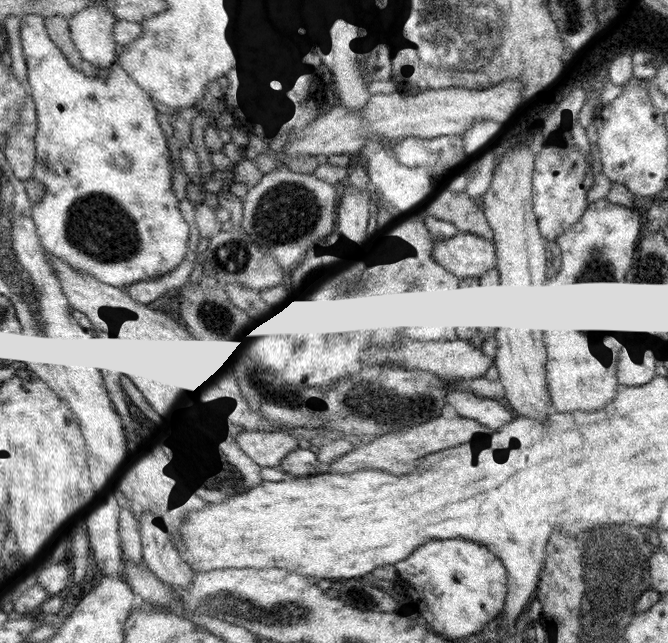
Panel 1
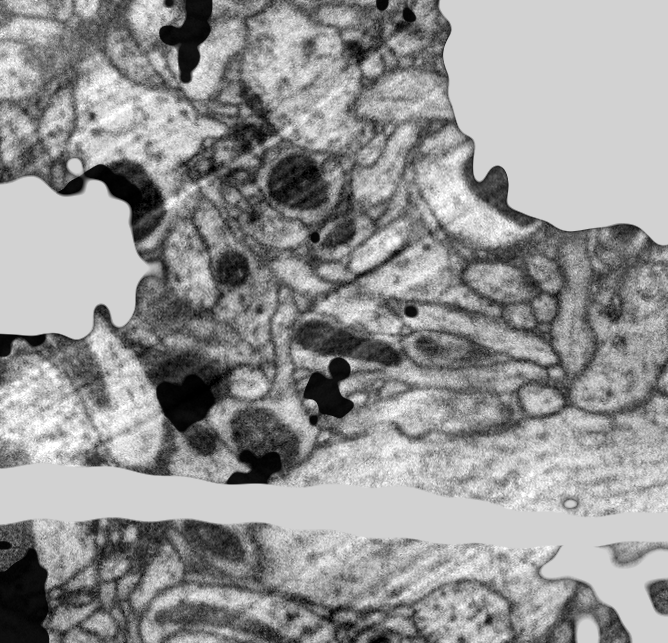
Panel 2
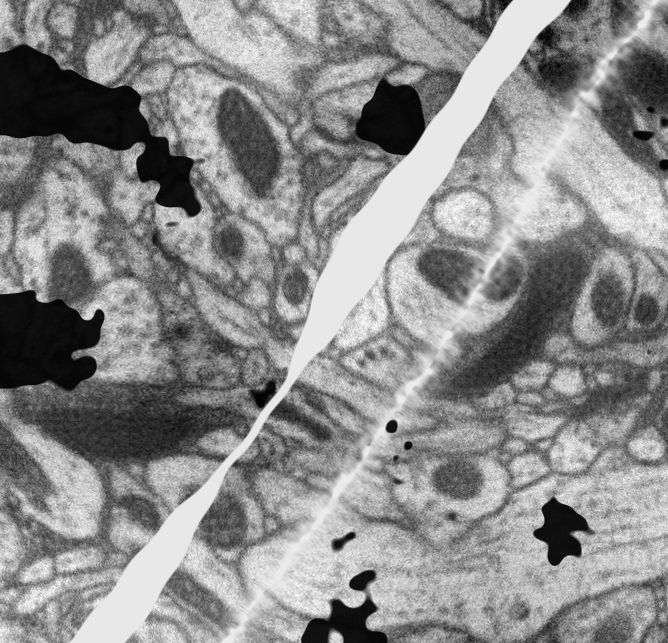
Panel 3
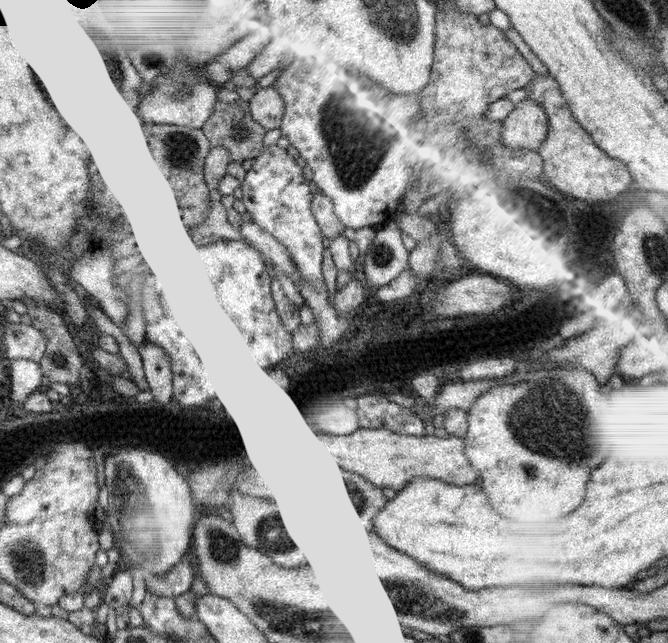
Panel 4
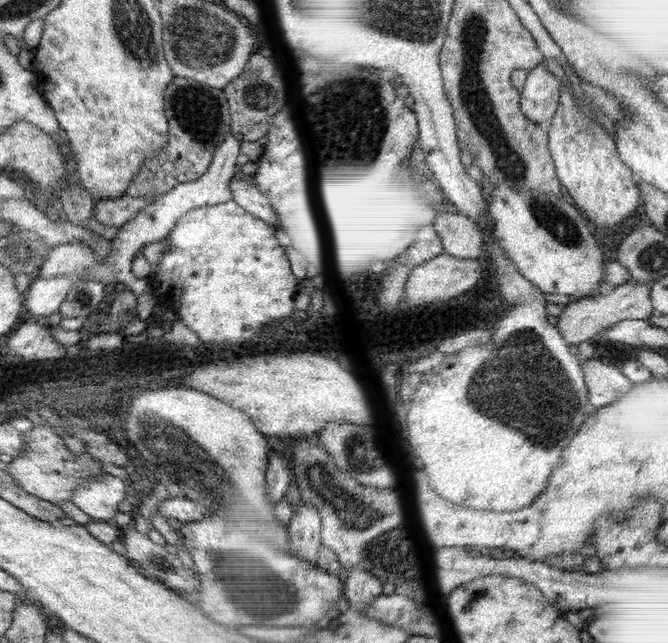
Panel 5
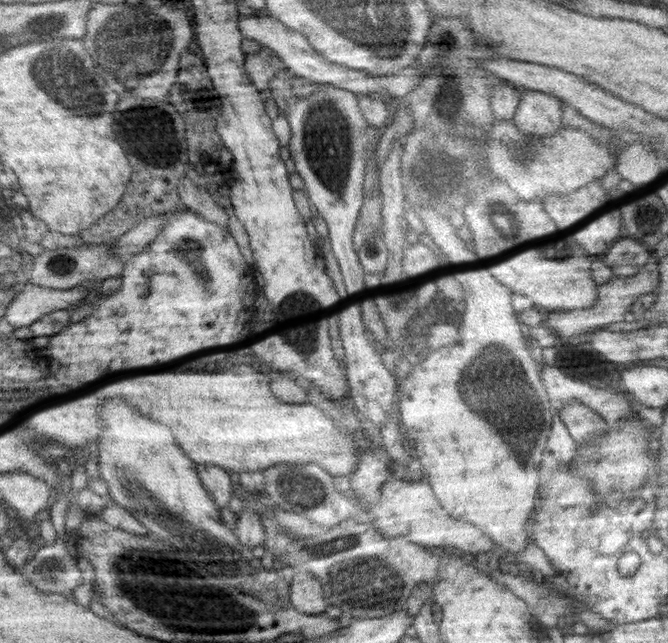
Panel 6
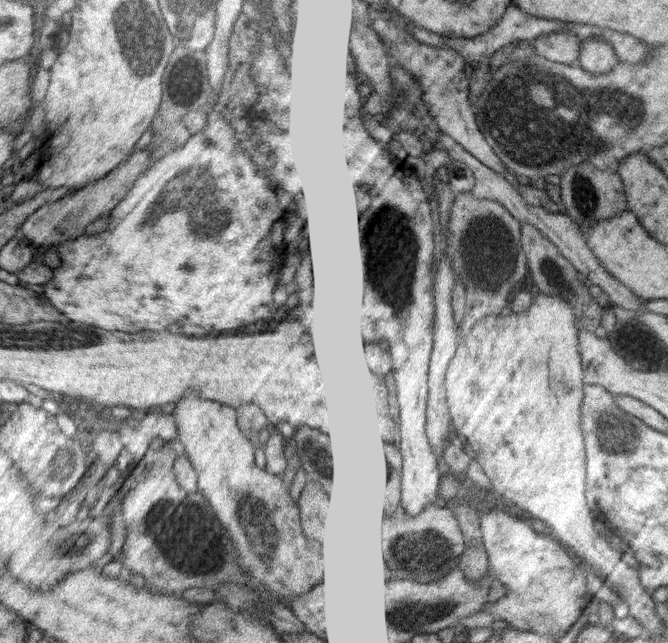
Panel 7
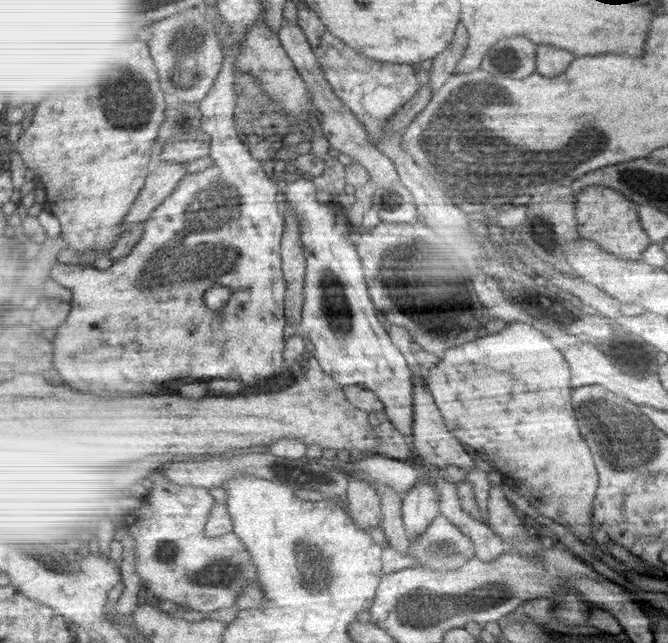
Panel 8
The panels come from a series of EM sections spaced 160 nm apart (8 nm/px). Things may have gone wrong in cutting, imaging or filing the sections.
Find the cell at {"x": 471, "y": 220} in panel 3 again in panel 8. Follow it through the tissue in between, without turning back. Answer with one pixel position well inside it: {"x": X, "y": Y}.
{"x": 551, "y": 62}

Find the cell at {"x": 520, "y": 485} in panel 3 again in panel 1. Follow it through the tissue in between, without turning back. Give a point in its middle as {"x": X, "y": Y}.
{"x": 493, "y": 416}

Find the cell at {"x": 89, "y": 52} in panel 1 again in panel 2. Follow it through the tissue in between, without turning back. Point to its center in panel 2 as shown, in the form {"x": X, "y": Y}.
{"x": 158, "y": 5}

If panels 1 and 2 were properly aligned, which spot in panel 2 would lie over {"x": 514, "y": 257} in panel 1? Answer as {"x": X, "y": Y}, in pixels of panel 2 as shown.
{"x": 568, "y": 300}

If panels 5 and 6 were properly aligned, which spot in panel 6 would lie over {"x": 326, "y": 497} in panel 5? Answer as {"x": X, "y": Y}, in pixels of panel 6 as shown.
{"x": 262, "y": 526}

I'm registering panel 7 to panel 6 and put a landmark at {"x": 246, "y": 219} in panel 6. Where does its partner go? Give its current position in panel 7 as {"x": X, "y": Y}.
{"x": 258, "y": 152}

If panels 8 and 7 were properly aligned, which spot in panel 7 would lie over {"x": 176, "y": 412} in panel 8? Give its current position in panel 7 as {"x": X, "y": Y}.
{"x": 169, "y": 356}

